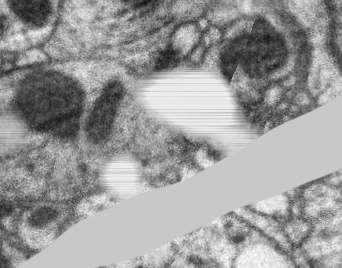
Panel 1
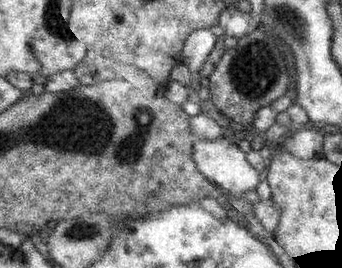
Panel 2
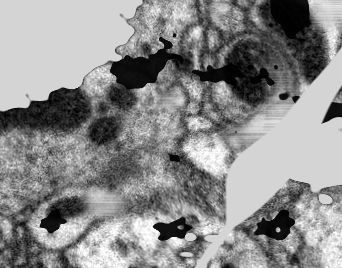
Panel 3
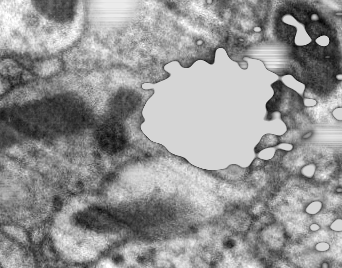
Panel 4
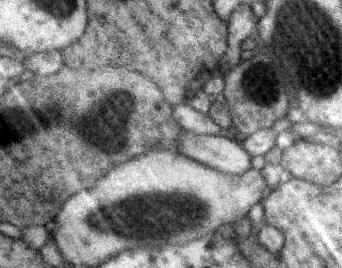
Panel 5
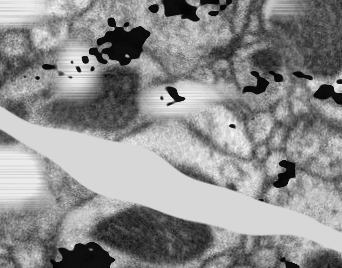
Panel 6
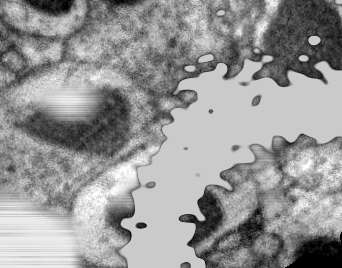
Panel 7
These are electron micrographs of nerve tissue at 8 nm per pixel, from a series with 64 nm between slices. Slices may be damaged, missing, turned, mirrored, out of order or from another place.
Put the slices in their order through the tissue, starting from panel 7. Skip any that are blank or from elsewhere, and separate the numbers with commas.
7, 6, 5, 4, 3, 2, 1

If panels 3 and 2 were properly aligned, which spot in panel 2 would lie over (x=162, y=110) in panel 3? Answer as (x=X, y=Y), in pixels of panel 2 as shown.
(x=160, y=105)

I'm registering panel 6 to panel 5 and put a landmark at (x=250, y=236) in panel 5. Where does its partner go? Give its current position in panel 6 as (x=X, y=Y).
(x=243, y=258)

